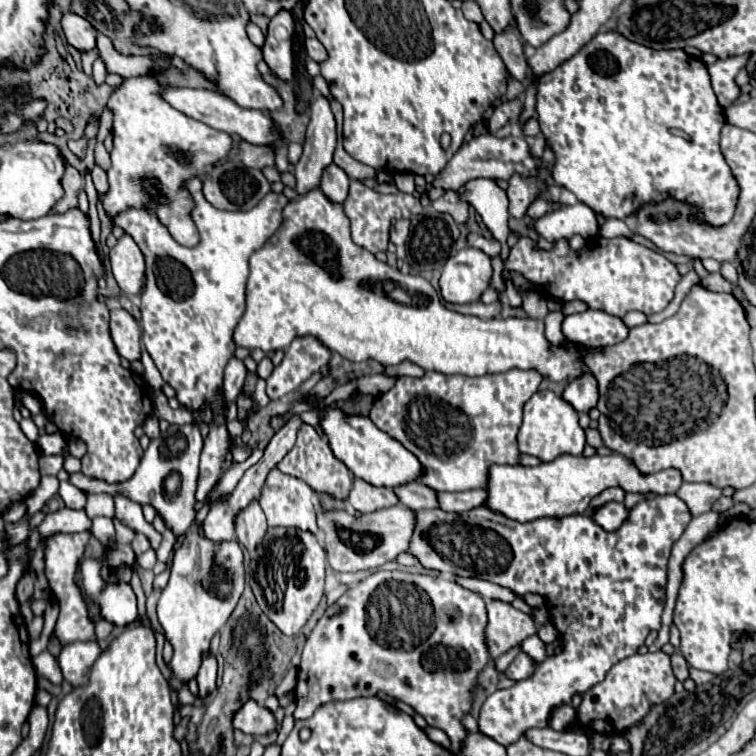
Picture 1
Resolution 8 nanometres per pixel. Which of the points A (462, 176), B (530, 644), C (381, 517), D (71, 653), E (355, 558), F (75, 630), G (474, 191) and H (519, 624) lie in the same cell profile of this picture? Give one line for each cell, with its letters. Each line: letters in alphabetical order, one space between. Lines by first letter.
A
B
C E
D
F
G
H

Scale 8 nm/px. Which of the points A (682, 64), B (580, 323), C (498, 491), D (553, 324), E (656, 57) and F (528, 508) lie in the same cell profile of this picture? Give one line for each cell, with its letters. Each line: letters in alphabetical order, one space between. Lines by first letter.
A E
B
C F
D

